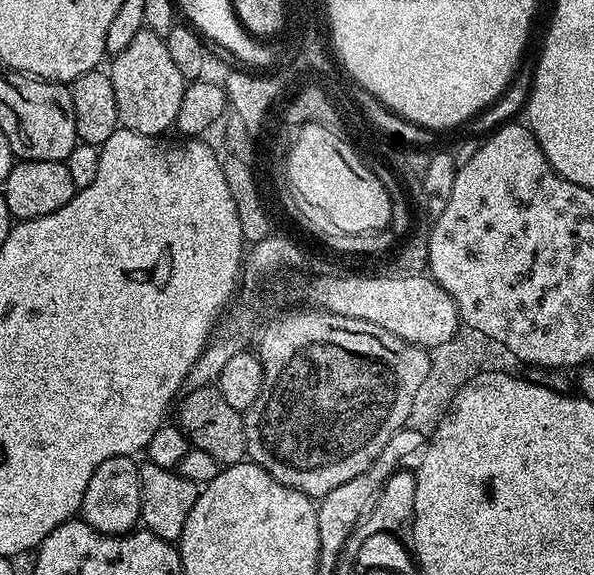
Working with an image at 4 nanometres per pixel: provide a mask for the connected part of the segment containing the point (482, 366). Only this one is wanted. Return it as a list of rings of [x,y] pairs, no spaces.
[[[469,328],[459,329],[447,343],[429,351],[430,371],[424,380],[422,389],[426,402],[432,409],[445,411],[453,408],[458,394],[470,386],[470,382],[478,382],[478,378],[496,372],[500,368],[498,358],[504,360],[511,357],[508,348],[501,346],[496,340],[484,336],[484,332],[476,332]]]

